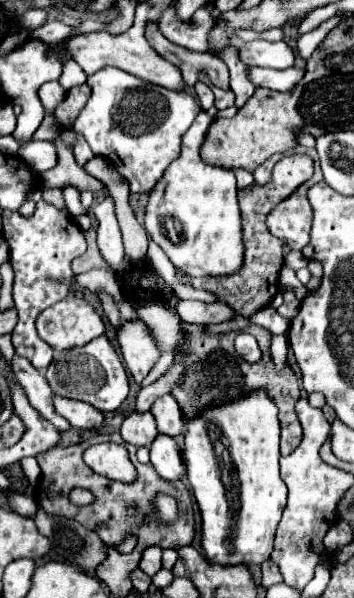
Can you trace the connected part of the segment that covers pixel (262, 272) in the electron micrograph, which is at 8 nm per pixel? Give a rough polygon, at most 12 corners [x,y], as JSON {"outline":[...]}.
{"outline":[[307,155],[285,156],[267,185],[239,189],[245,265],[191,279],[249,318],[279,291],[283,243],[267,215],[311,179]]}

